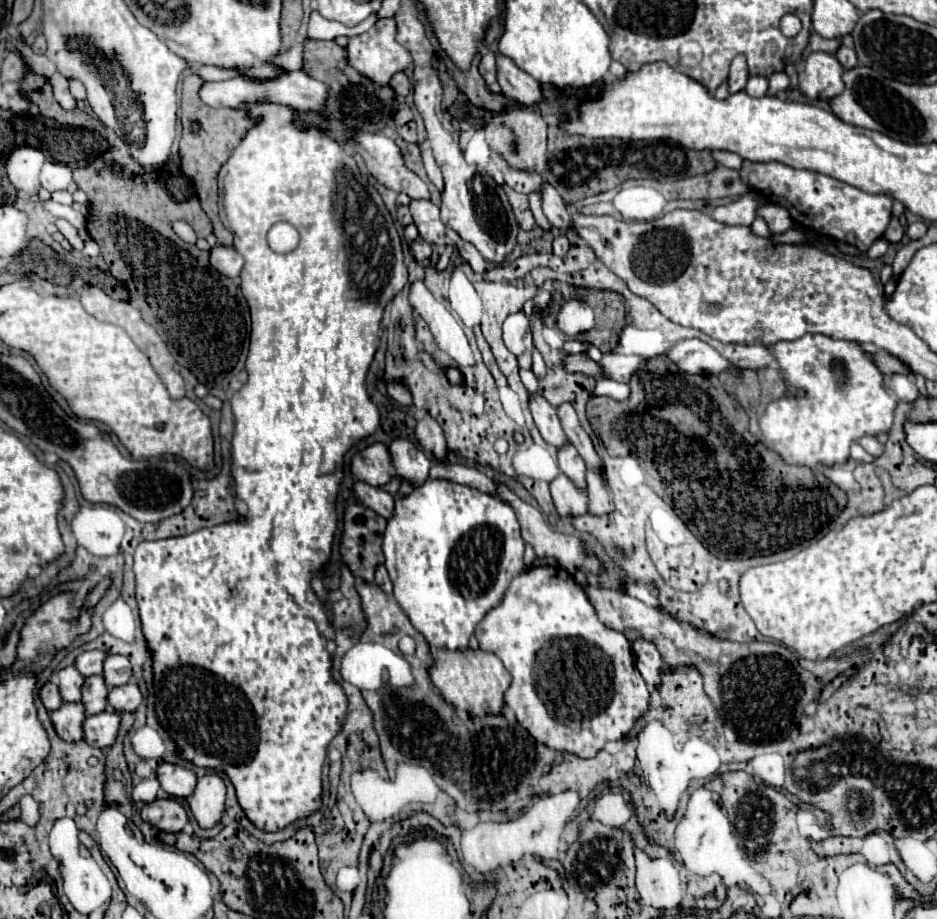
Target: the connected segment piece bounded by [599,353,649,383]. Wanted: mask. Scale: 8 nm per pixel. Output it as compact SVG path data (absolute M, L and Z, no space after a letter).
M603 355L603 359L599 361L605 371L609 373L611 379L615 381L621 381L621 383L629 383L631 381L631 375L643 367L643 363L647 363L649 359L647 357L641 357L641 355Z

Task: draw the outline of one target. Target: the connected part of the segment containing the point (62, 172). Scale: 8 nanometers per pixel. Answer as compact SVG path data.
M47 161L41 169L41 185L51 193L59 189L67 189L71 181L73 181L73 173L65 163Z

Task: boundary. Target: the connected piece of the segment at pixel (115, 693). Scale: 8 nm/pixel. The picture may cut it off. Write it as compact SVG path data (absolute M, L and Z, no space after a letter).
M135 681L123 685L123 687L113 687L109 693L109 705L115 711L137 711L137 707L143 701L143 693Z

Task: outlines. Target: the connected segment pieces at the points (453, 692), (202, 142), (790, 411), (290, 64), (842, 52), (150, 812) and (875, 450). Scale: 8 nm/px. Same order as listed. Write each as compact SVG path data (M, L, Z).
M437 649L433 663L429 667L429 677L433 685L441 691L447 703L469 711L471 715L487 715L499 713L503 707L503 691L509 687L509 673L505 671L499 657L481 651L481 649Z
M189 75L183 81L183 95L181 95L183 117L181 117L181 121L183 123L199 121L201 127L199 127L199 133L191 135L191 139L181 147L181 165L183 165L185 175L195 179L195 187L197 187L201 207L213 223L213 233L215 233L217 241L221 245L231 245L233 235L223 227L223 223L219 219L219 213L217 213L217 197L219 197L219 193L217 193L217 173L219 173L219 167L229 159L231 151L239 145L245 131L249 127L253 127L255 121L249 119L243 109L213 109L213 107L207 107L205 103L201 103L199 95L197 95L201 83L203 81L197 75Z
M807 333L797 341L781 341L771 347L779 365L785 371L787 387L801 387L805 391L805 399L795 399L791 395L777 399L767 405L765 415L759 419L759 427L763 431L763 443L781 453L787 463L795 465L833 465L849 459L851 443L861 435L877 435L881 431L889 431L893 423L893 409L897 405L895 397L889 397L883 389L883 375L861 349L859 343L851 341L835 341L827 335Z
M307 39L295 43L289 51L279 53L279 55L273 59L273 63L279 65L279 67L283 67L283 69L287 69L287 71L297 71L297 69L301 69L301 67L303 67L303 47L305 47L305 41L307 41Z
M841 45L841 47L837 49L835 57L839 59L839 63L841 63L845 69L851 69L851 67L857 65L857 55L855 55L855 51L853 51L851 47L847 47L847 45Z
M157 799L153 803L147 803L141 809L143 821L149 821L153 827L161 831L177 833L187 823L187 811L175 801L175 799Z
M863 437L863 439L857 439L857 443L859 443L863 449L867 449L873 457L879 457L879 455L881 455L881 451L883 451L883 445L879 445L873 437Z

